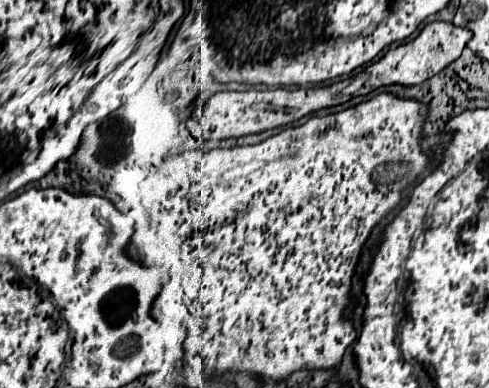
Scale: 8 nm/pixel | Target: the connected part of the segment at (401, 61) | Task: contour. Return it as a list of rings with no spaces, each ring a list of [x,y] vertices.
[[[445,21],[427,23],[423,27],[423,31],[413,41],[407,41],[407,43],[401,43],[401,45],[391,45],[391,49],[379,61],[375,61],[371,65],[371,69],[369,69],[371,77],[365,83],[365,89],[361,89],[361,93],[365,95],[365,93],[369,93],[369,91],[373,91],[381,85],[391,85],[391,83],[401,83],[401,85],[423,83],[425,79],[433,77],[435,73],[439,73],[441,69],[451,65],[461,55],[465,43],[471,37],[473,37],[473,33],[469,29],[455,27],[453,23],[445,23]]]

